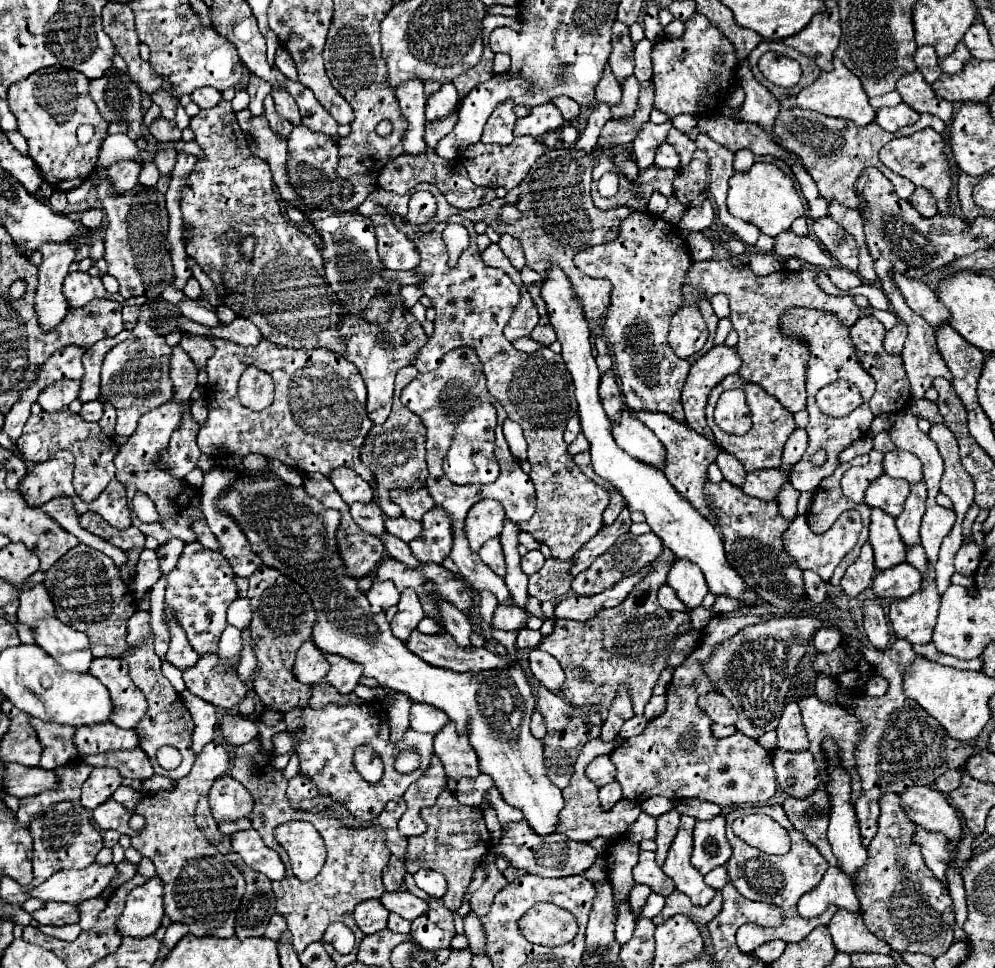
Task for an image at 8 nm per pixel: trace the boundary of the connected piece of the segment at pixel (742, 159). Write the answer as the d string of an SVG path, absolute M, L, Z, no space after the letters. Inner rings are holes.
M739 150L739 152L735 154L733 168L735 168L735 172L745 172L751 162L755 162L755 156L753 156L749 150Z

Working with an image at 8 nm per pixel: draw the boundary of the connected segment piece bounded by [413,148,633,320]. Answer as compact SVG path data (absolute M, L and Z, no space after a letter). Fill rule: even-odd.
M575 148L549 150L545 156L541 156L533 164L527 178L517 188L509 190L505 198L495 198L487 206L479 206L479 208L473 208L473 210L461 210L459 212L431 184L419 184L413 192L427 190L437 198L437 216L435 216L435 220L439 220L439 222L447 220L453 214L461 214L467 220L485 222L487 226L491 226L499 234L515 236L525 248L527 266L533 268L535 272L539 272L541 276L545 276L545 268L549 268L551 264L561 266L565 270L565 274L569 276L577 298L583 304L585 316L589 320L593 320L593 318L599 318L601 314L605 314L607 308L609 308L611 282L609 280L595 280L595 278L585 276L579 268L575 268L571 264L571 256L575 256L579 250L589 248L593 244L605 244L605 242L617 240L619 224L633 212L631 208L623 208L623 206L615 208L615 210L601 212L593 206L593 200L591 200L591 194L589 194L589 182L591 182L591 170L593 170L593 164L595 164L597 158L599 158L597 150L593 150L591 154L581 154ZM505 204L513 204L521 212L521 218L515 224L503 224L501 222L501 212L499 210Z

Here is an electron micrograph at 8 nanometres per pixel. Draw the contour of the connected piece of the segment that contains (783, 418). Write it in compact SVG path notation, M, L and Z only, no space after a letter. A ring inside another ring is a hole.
M737 374L733 376L727 376L723 382L719 382L713 390L711 390L711 396L709 396L709 402L707 402L707 420L709 420L709 428L713 430L715 434L715 444L733 454L745 468L747 472L751 470L763 470L763 468L779 468L781 464L781 452L783 452L783 446L787 442L787 438L793 434L795 430L795 422L793 422L793 414L789 410L785 410L775 398L767 396L767 392L763 388L759 388L757 384L747 384L743 382ZM733 388L745 388L745 394L747 394L747 404L751 408L751 418L753 418L753 426L747 434L743 436L733 436L733 434L727 434L723 432L715 422L713 422L713 408L719 400L719 396L725 392L725 390L733 390Z

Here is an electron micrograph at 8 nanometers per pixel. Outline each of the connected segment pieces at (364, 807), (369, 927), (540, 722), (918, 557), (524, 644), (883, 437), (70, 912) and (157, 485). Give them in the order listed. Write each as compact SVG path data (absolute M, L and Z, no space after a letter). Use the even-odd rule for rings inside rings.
M367 702L367 704L343 704L335 706L329 704L327 708L313 710L313 708L303 708L295 712L287 712L283 716L285 720L285 730L293 736L293 752L299 758L299 774L307 776L315 782L317 792L321 796L331 796L333 802L343 804L351 816L355 816L361 822L373 822L375 816L385 808L385 804L397 796L403 796L405 790L427 772L431 756L433 756L433 736L419 734L409 728L403 740L395 746L395 742L389 740L389 722L387 722L387 712L381 704L377 702ZM359 744L371 744L375 752L383 758L385 772L381 782L369 784L365 782L355 766L353 766L353 752ZM395 748L415 748L421 754L421 768L415 770L413 774L399 774L397 770L391 768L391 750Z
M365 900L355 906L353 918L363 934L375 934L387 926L389 910L379 900Z
M537 710L533 712L533 718L531 718L531 734L539 740L545 736L545 720Z
M911 546L907 550L907 562L911 562L917 570L925 576L925 551L922 546Z
M523 628L517 636L517 648L519 650L531 650L535 648L539 642L541 642L541 632L539 630L529 630L529 628Z
M886 431L880 432L876 436L874 436L873 444L873 448L875 450L883 452L884 454L895 449L895 446L890 439L890 435Z
M45 902L43 908L35 910L31 916L39 924L49 924L49 926L65 926L65 924L79 922L77 906L63 904L63 902Z
M173 346L169 374L171 374L171 380L175 384L175 398L169 404L163 404L161 408L155 408L155 410L143 414L139 418L137 430L133 432L133 436L127 438L127 444L119 448L119 454L115 458L117 480L127 486L127 500L131 502L137 492L145 492L153 500L153 504L157 508L157 514L159 514L159 522L145 524L133 512L131 514L133 526L137 526L145 536L157 538L159 544L165 544L173 536L181 538L183 542L195 542L195 534L189 528L189 520L203 516L201 514L201 500L199 500L201 494L195 488L191 488L185 480L173 478L171 474L167 474L161 468L161 454L167 450L169 438L171 438L173 430L179 424L185 406L189 406L189 402L191 402L189 400L191 392L197 388L197 368L195 368L195 364L191 364L191 358L179 346Z

